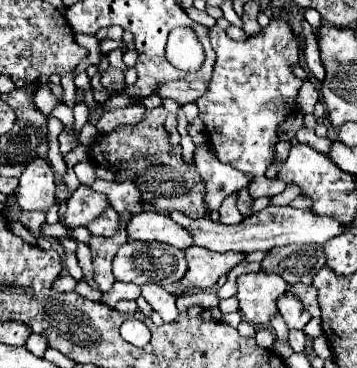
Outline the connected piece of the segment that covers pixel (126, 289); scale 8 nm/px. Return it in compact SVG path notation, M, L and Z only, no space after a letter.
M113 283L113 287L103 293L103 299L101 303L109 305L109 307L115 307L121 299L137 299L141 295L141 287L139 285L133 285L133 283Z

